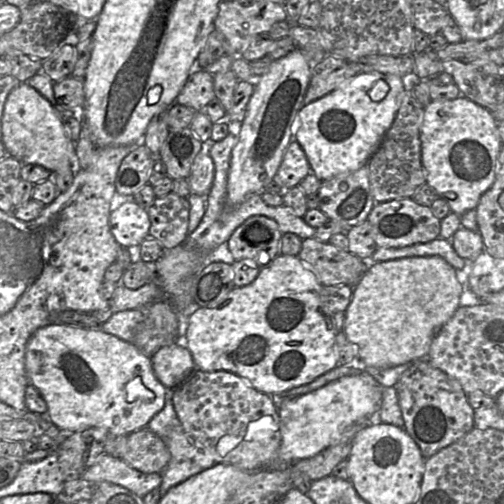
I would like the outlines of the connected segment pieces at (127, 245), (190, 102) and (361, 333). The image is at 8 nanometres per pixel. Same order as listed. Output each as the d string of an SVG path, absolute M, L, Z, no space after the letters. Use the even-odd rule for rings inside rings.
M128 200L110 212L109 227L112 236L122 248L136 251L142 241L149 237L150 219L147 210L134 200Z
M205 70L191 73L179 92L176 103L204 111L204 107L214 98L213 75Z
M440 256L406 257L369 264L354 286L352 299L344 312L343 331L356 347L356 359L364 367L385 369L427 358L433 339L460 307L462 292L456 270Z

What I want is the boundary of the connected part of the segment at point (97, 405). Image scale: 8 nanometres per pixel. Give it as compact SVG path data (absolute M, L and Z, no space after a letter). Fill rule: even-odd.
M53 323L37 329L26 345L25 370L29 383L46 402L48 418L65 433L87 427L102 427L107 429L109 435L130 434L147 427L170 395L155 376L151 358L144 356L131 343L96 328Z

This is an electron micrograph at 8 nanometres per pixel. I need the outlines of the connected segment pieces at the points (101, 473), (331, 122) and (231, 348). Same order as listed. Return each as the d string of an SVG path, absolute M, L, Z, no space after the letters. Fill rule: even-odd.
M103 453L81 475L83 480L108 481L123 486L143 498L151 490L159 488L160 473L143 473L132 468L120 458Z
M380 72L358 73L325 96L305 104L298 112L294 140L302 147L311 172L321 181L352 173L367 165L391 127L400 107L408 78ZM384 80L389 86L382 100L371 97L375 83Z
M278 254L269 264L260 268L259 274L251 283L232 288L219 305L208 308L199 307L192 313L188 319L185 338L182 343L190 351L196 369L206 372L232 372L244 379L257 391L267 395L282 394L295 387L308 384L338 365L335 344L337 330L332 319L333 315L327 315L321 309L322 287L323 285L319 282L317 275L298 256Z

